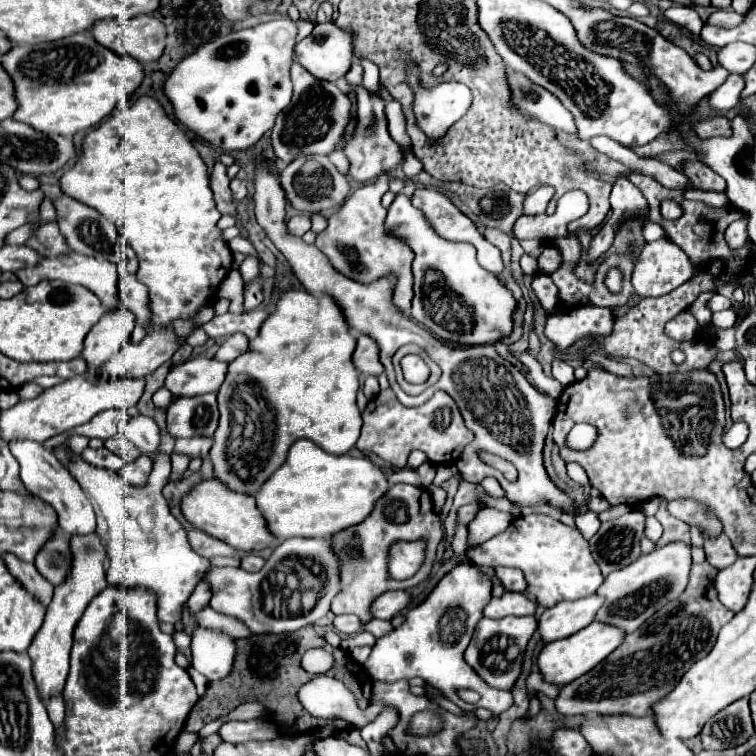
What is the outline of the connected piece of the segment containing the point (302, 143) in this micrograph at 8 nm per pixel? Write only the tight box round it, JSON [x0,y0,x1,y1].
[271,62,353,164]

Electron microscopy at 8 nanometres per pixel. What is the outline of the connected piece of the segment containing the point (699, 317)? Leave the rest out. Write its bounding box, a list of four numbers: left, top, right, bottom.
[689,292,714,326]

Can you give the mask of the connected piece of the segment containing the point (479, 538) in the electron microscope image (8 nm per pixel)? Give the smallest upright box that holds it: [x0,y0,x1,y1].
[467,506,511,548]

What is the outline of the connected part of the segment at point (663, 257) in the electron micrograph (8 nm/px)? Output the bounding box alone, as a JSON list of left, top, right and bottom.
[633,238,699,298]

